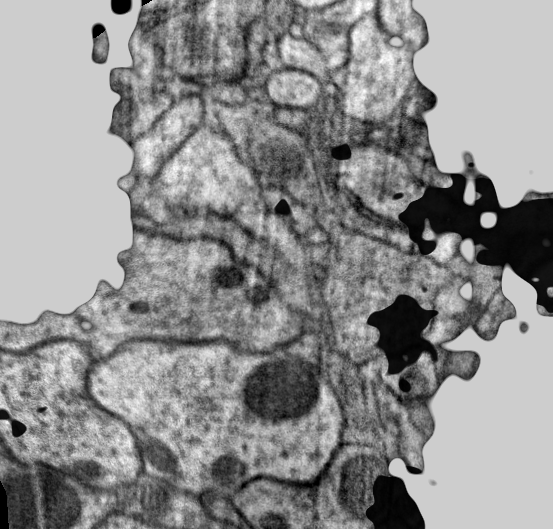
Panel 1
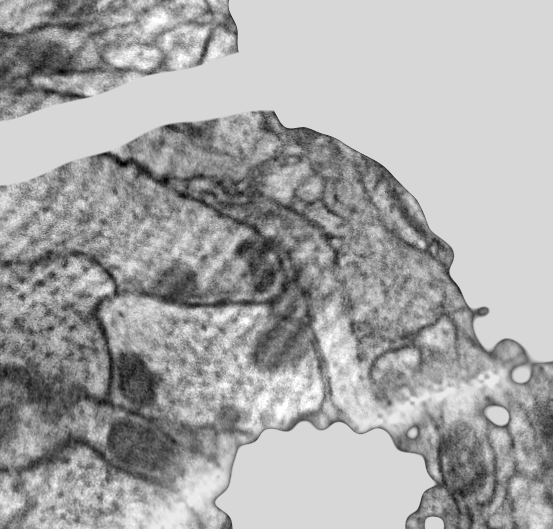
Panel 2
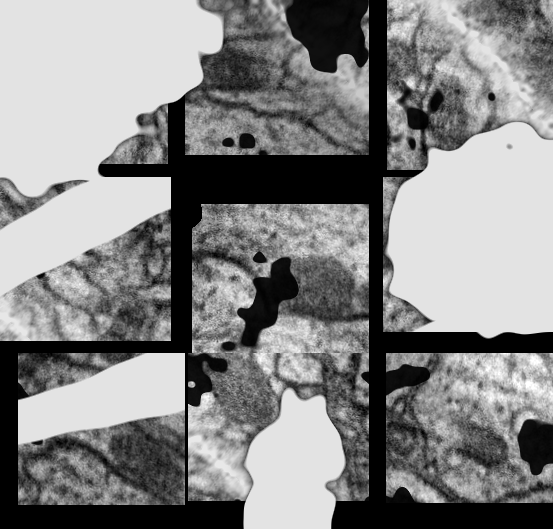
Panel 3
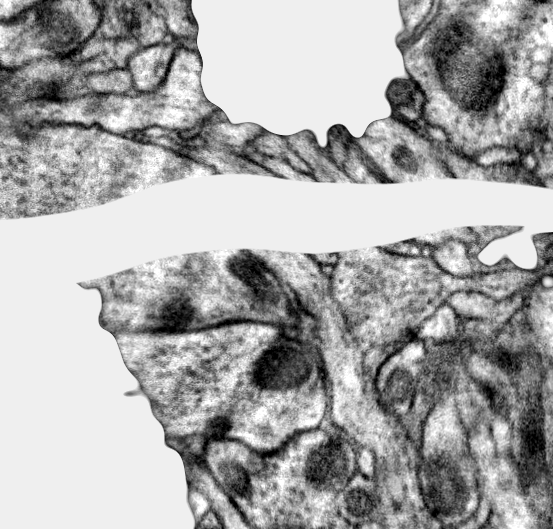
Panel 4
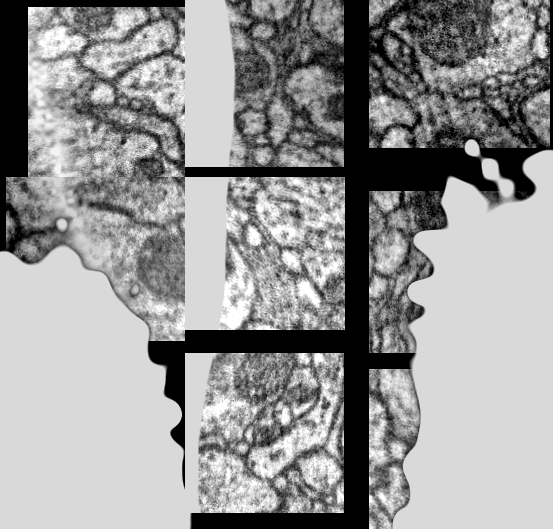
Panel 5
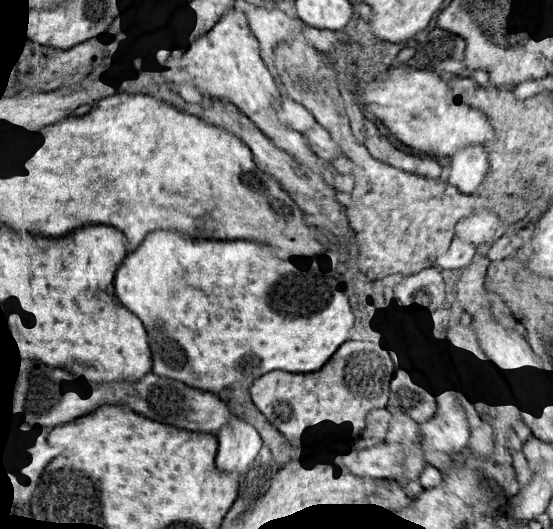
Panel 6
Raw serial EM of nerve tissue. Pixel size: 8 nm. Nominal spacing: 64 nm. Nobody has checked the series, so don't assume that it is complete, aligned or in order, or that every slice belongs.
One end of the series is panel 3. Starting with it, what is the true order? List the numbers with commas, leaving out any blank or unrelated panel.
3, 2, 4, 6, 1, 5

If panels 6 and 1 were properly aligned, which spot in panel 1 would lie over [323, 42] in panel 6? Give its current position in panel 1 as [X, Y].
[296, 121]

